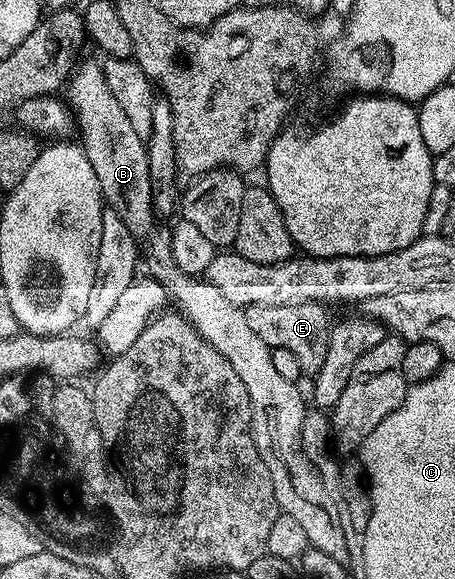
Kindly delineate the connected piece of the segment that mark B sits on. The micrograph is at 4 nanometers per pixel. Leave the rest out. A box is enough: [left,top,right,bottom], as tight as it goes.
[65,60,348,561]

